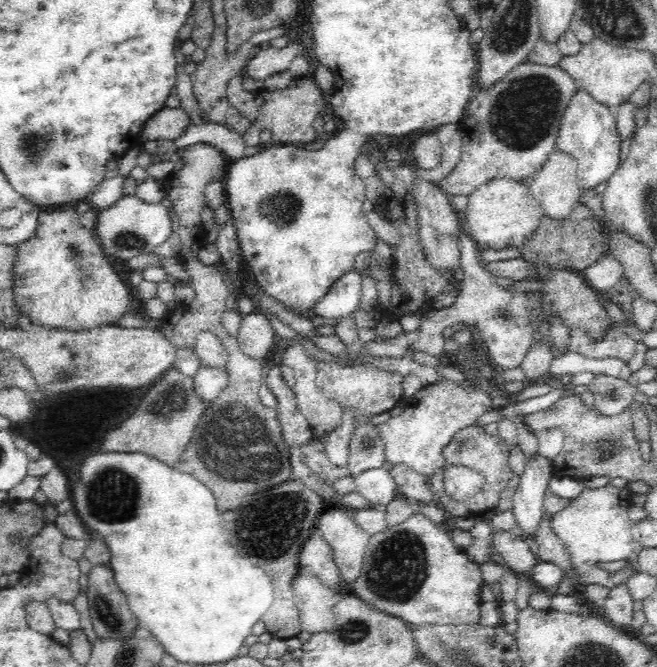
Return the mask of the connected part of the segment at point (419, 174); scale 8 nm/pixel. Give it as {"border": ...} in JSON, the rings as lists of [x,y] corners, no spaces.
{"border":[[[444,124],[440,128],[436,128],[434,134],[438,136],[438,140],[442,144],[442,164],[436,170],[430,170],[430,172],[416,168],[414,176],[422,182],[430,182],[430,184],[438,186],[440,180],[458,166],[458,162],[462,158],[462,142],[464,140],[460,136],[458,124]]]}

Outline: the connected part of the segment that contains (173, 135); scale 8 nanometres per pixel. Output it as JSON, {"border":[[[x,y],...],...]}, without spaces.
{"border":[[[162,108],[158,110],[142,128],[140,138],[144,142],[148,140],[178,140],[188,128],[190,128],[190,118],[182,108]]]}

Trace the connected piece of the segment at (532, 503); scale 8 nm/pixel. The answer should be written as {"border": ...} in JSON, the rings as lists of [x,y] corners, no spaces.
{"border":[[[534,454],[526,460],[524,474],[520,476],[520,484],[514,494],[514,516],[520,526],[518,536],[534,538],[538,532],[538,524],[542,518],[542,500],[546,486],[554,478],[554,464],[550,458],[542,454]]]}

